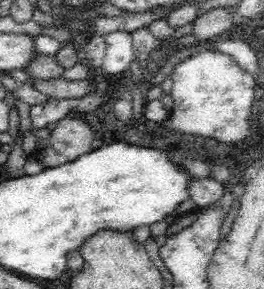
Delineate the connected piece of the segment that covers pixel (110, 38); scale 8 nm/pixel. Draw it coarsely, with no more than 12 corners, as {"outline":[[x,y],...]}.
{"outline":[[131,33],[105,34],[103,73],[117,75],[134,60]]}

